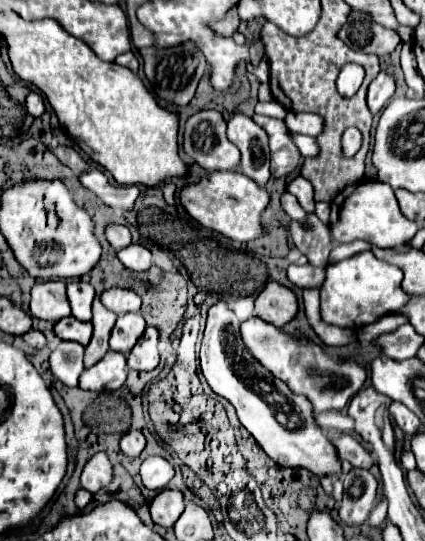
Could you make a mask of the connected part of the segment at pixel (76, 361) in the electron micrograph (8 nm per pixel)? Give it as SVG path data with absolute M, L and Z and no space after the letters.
M60 341L50 353L50 371L68 387L78 385L78 377L84 371L82 365L84 347L76 341Z

